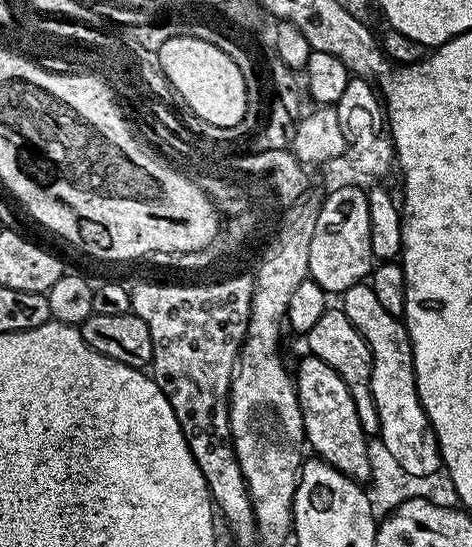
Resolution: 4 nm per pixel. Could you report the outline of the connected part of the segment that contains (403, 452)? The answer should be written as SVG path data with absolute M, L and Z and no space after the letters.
M369 283L353 284L347 292L341 293L340 300L342 311L366 339L372 354L374 365L370 385L380 418L377 435L408 474L428 475L437 472L443 467L442 455L434 428L418 397L414 377L414 346L405 323L384 310L384 305L376 298L376 290Z

